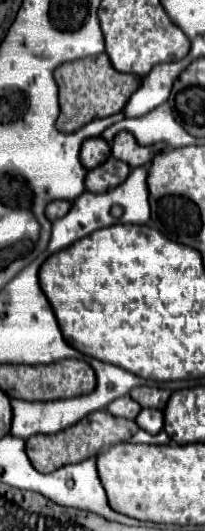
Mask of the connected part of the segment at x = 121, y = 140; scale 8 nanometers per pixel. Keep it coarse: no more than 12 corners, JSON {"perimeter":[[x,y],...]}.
{"perimeter":[[129,131],[113,139],[111,155],[129,167],[149,165],[155,149],[139,145]]}

